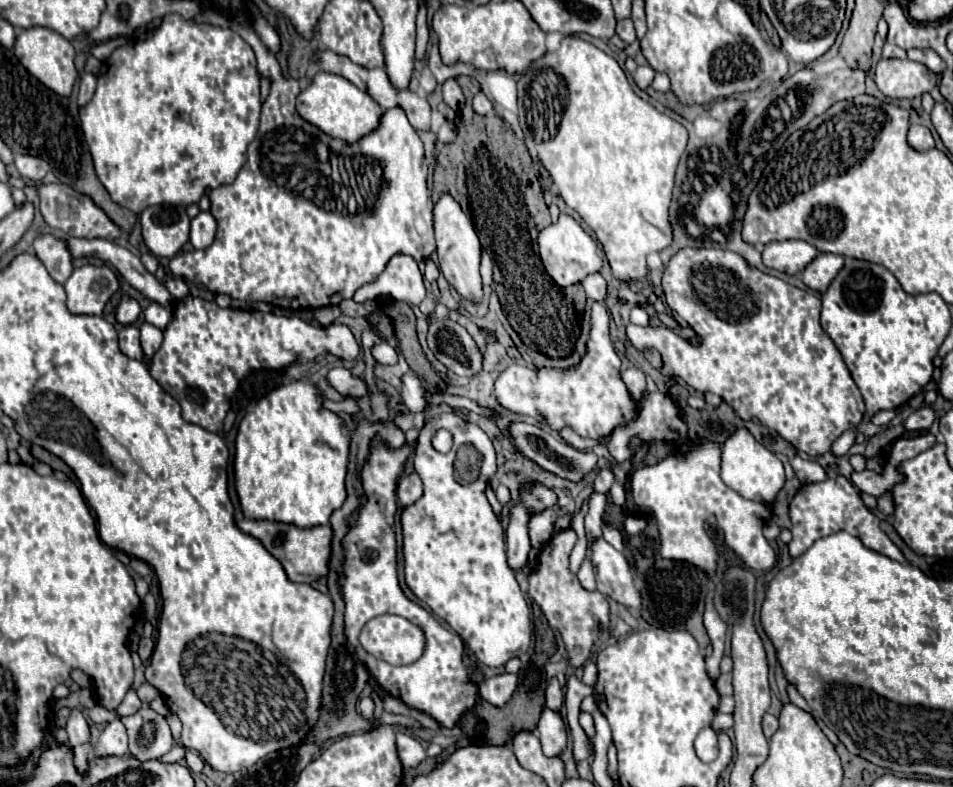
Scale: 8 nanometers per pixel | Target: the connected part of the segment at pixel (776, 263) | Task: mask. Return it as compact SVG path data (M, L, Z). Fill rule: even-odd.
M784 240L784 242L770 242L762 252L762 260L768 268L786 274L802 272L812 258L816 258L818 250L804 242L804 240Z

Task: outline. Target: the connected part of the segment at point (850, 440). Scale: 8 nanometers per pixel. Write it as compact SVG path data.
M852 428L852 430L844 432L840 438L836 438L836 440L832 442L830 454L832 454L832 456L836 456L836 458L846 456L846 454L848 454L848 450L850 450L850 446L854 444L854 436L856 436L856 428Z

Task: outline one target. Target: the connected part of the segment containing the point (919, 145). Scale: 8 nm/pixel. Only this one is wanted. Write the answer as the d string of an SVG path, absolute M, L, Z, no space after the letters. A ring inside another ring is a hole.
M912 124L912 126L910 126L908 142L910 142L910 146L916 148L916 150L930 150L930 148L934 148L932 132L930 132L926 126L920 126L920 124Z

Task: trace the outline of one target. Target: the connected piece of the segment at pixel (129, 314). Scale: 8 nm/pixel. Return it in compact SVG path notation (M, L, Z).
M122 296L118 308L116 308L116 322L120 324L134 324L140 314L140 304L132 296Z

